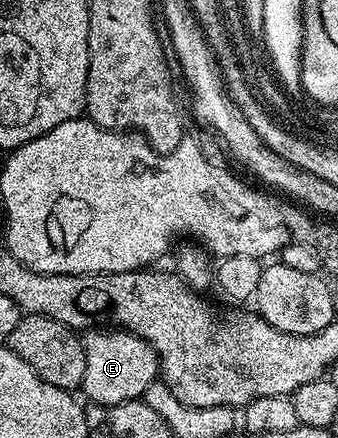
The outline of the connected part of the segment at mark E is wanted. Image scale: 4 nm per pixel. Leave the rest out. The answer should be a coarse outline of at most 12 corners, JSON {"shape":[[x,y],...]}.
{"shape":[[120,328],[84,335],[90,403],[136,402],[158,381],[153,346]]}

